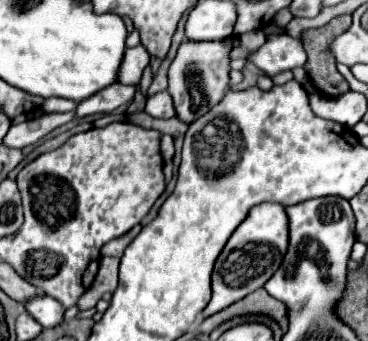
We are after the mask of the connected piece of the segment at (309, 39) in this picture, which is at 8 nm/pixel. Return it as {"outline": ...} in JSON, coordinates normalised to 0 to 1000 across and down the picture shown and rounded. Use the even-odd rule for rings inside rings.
{"outline":[[[918,47],[897,59],[886,76],[837,88],[826,100],[826,147],[837,158],[832,211],[848,235],[935,235],[935,223],[913,205],[913,176],[902,176],[902,152],[891,135],[913,106],[940,94],[957,70],[957,47]]]}

